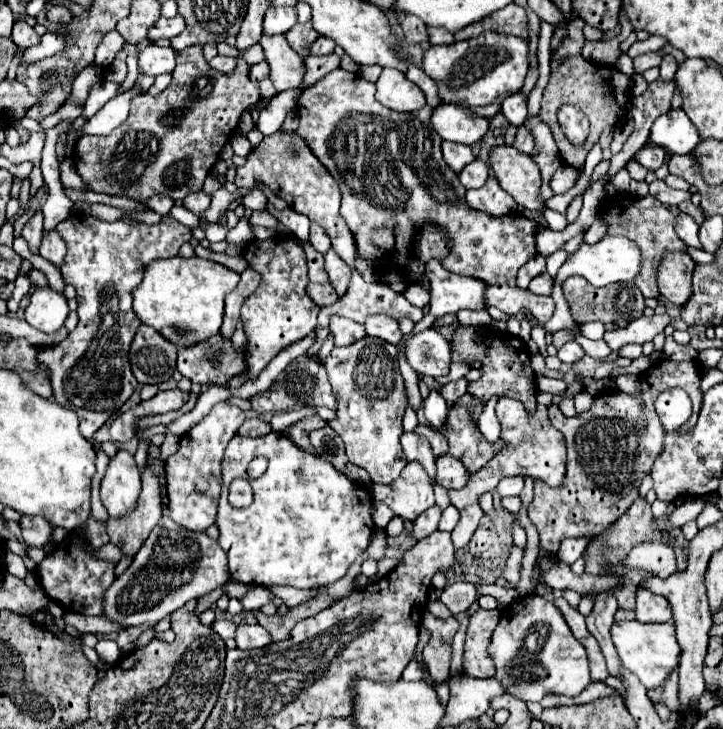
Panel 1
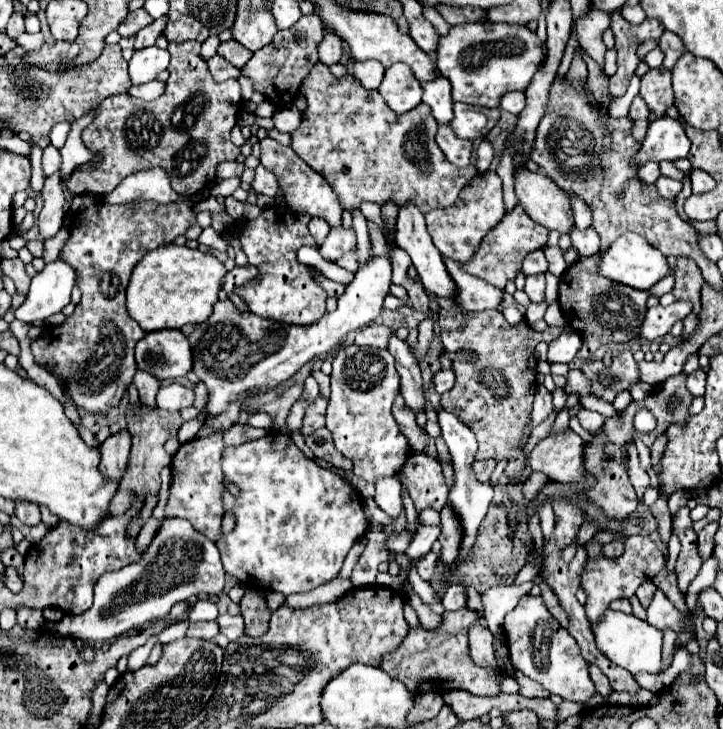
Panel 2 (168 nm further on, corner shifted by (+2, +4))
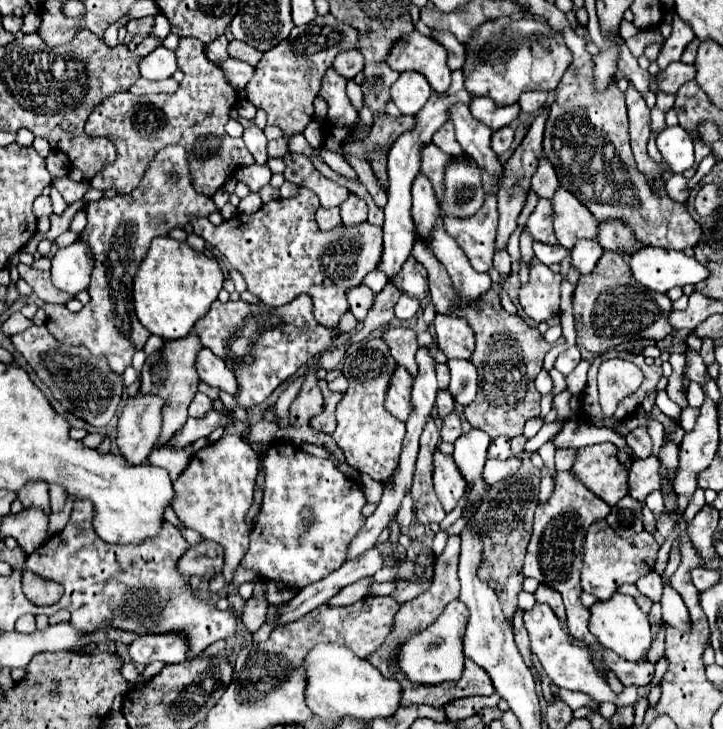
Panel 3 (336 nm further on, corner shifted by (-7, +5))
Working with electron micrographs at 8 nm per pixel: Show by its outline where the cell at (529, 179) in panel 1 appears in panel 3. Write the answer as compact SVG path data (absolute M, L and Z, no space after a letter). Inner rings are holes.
M559 188L557 196L553 196L553 210L555 236L563 248L571 250L579 238L597 238L597 218L573 194L565 194L565 190Z

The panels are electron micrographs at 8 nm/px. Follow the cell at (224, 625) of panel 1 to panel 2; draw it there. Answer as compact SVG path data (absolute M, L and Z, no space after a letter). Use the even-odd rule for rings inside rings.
M200 621L192 623L186 631L188 637L200 637L200 639L214 639L220 633L220 627L216 621Z

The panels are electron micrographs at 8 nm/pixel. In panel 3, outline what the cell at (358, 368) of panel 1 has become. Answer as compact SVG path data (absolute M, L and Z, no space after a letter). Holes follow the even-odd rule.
M381 336L367 340L345 356L343 372L349 380L349 388L337 406L337 430L331 434L335 444L343 450L345 462L377 482L385 482L397 468L405 436L405 424L385 412L383 406L385 388L389 388L389 376L395 366L397 362Z

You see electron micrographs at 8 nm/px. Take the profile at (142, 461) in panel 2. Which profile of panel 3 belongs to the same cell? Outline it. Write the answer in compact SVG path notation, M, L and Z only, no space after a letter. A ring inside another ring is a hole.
M189 334L179 340L165 340L161 350L147 356L147 362L141 374L141 392L155 394L169 400L169 406L163 412L163 432L157 440L159 444L161 440L169 440L169 436L173 436L173 432L177 432L177 428L181 428L181 424L185 424L187 420L187 408L189 408L189 402L195 398L197 384L199 384L195 362L201 348L203 344L199 342L199 338L195 334Z

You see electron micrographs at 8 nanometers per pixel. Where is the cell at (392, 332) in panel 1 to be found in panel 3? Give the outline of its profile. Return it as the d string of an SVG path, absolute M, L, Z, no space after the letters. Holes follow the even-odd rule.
M429 418L429 424L425 424L425 430L421 434L421 448L411 486L415 516L421 524L441 522L445 518L445 510L441 508L441 502L437 500L437 494L433 490L433 454L437 444L439 444L439 428L435 420Z

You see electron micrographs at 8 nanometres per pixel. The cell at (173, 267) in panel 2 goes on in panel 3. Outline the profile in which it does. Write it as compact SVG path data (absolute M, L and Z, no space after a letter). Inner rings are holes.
M169 236L165 238L155 238L133 278L133 304L135 304L135 314L139 322L151 332L161 336L163 340L175 340L183 338L191 332L193 324L205 316L211 308L211 304L217 300L219 290L223 288L223 272L217 264L217 260L207 258L201 252L195 252L187 242L177 242Z

